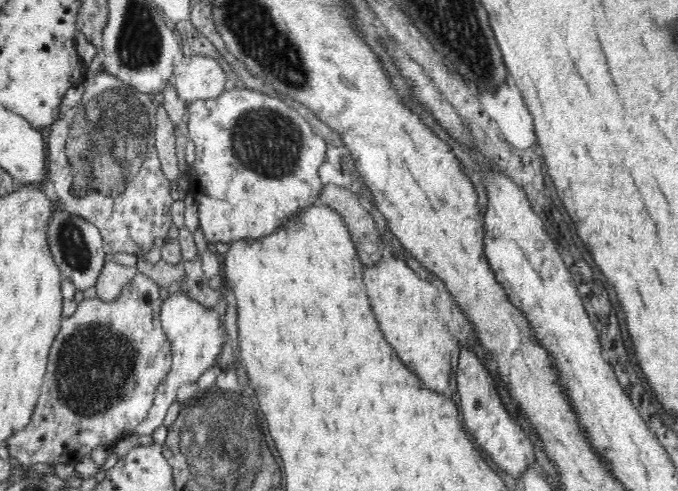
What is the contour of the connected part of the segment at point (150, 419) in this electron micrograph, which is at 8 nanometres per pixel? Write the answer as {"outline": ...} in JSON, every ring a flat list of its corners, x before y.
{"outline":[[176,292,168,294,161,306,161,325,165,329,165,335,171,344,172,366,164,381,157,386,153,405,146,418,134,429,139,435,153,434,164,424,167,428,179,417,180,403,176,400,176,392,183,384,197,382,201,374,214,367,216,356,220,354,224,342,222,342,222,330,218,316,212,309,207,309,195,301,191,294]]}

